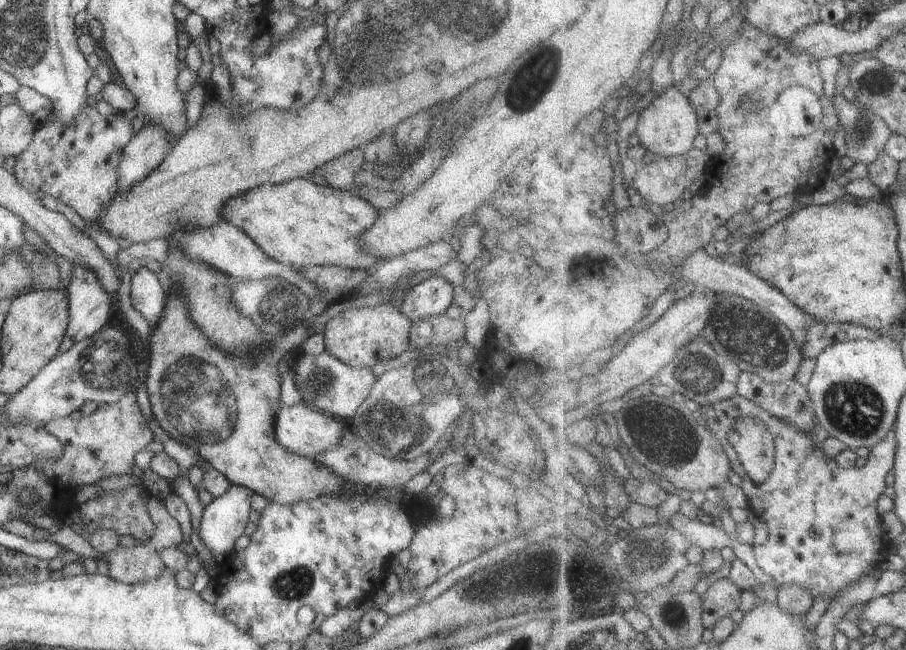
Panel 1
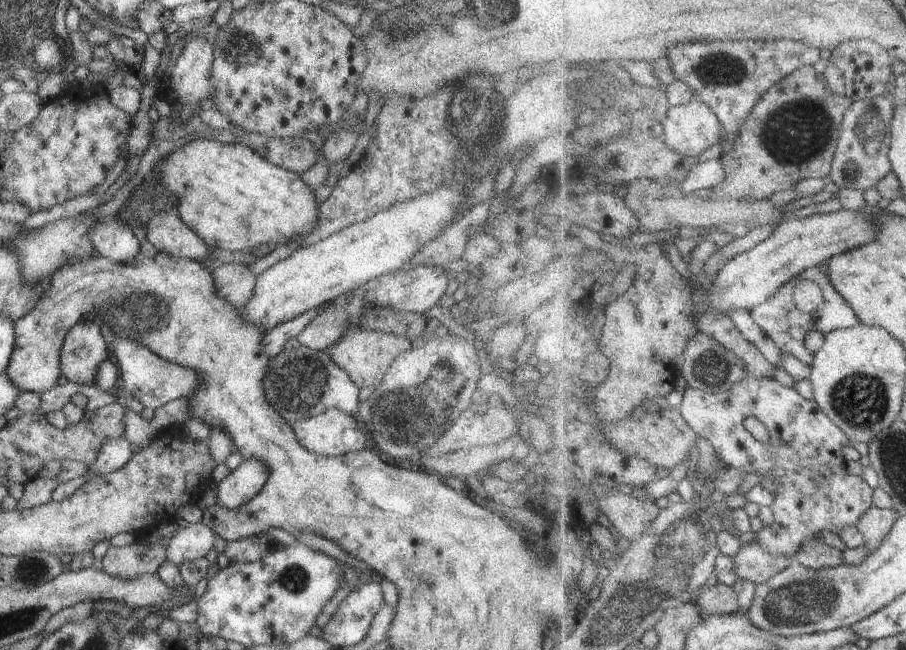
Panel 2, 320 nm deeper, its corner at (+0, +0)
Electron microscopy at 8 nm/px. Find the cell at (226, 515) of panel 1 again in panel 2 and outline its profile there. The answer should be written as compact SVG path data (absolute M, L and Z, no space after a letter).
M243 459L241 464L224 477L218 486L218 504L227 509L239 507L258 497L266 484L269 468L263 460Z

